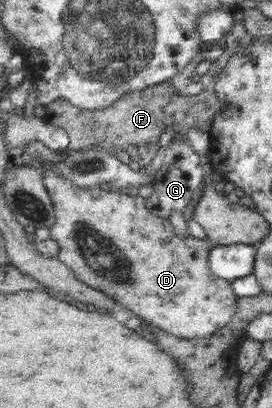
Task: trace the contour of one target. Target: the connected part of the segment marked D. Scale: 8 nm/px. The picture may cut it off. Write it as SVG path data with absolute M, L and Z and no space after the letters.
M52 169L44 171L44 182L56 209L56 222L50 229L50 237L59 243L60 254L58 258L63 261L63 263L66 263L83 283L112 297L115 301L118 301L123 308L141 316L147 323L182 338L211 337L215 332L218 332L221 328L229 325L231 320L234 319L235 312L238 311L239 297L235 293L234 287L229 280L223 279L212 272L212 269L210 268L210 253L214 244L209 241L207 237L197 239L190 235L184 237L175 233L175 229L173 229L173 225L171 225L169 220L154 214L146 205L147 199L139 194L136 196L128 195L124 190L116 190L113 188L107 192L99 188L99 186L79 187L70 179L61 177L56 171L52 171Z

